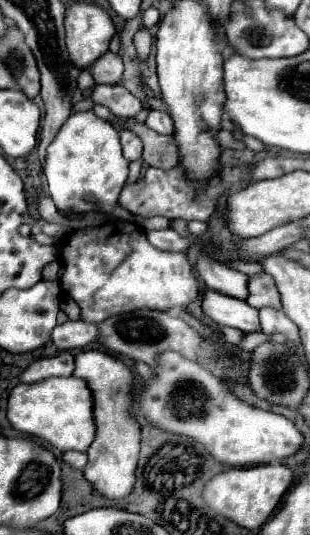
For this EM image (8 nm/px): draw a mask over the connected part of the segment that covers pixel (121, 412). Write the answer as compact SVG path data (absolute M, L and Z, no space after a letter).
M87 350L77 354L75 358L75 372L89 382L95 400L95 426L97 434L93 444L89 446L89 462L83 470L85 478L93 484L93 488L111 500L127 498L133 492L135 470L137 470L137 456L139 456L139 440L141 428L139 422L131 414L131 388L133 388L133 374L131 370L115 356L105 354L101 350Z

